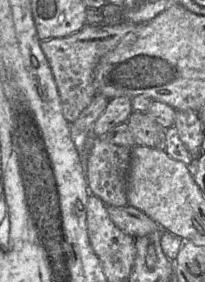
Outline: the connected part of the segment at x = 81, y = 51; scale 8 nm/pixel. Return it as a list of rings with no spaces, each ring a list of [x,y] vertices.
[[[129,21],[116,24],[86,24],[70,36],[41,41],[41,49],[50,65],[59,93],[62,113],[68,123],[74,122],[96,95],[93,74],[99,60],[114,50],[137,25]]]

